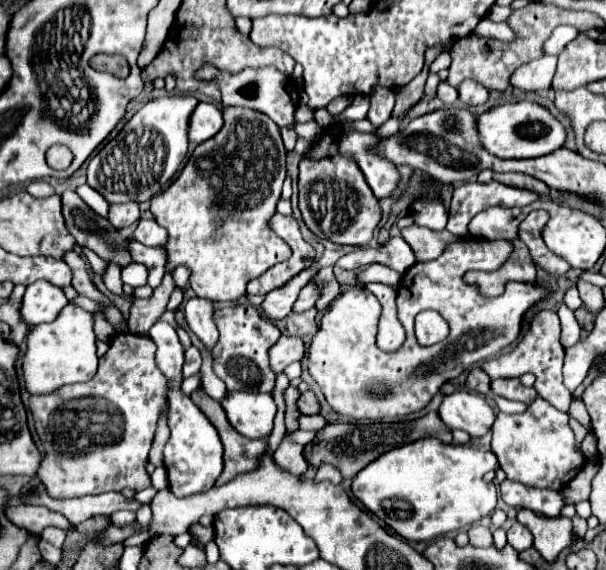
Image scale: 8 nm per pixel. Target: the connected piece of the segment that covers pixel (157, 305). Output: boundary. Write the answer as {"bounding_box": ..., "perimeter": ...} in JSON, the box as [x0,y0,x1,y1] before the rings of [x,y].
{"bounding_box":[128,272,174,336],"perimeter":[[[166,272],[162,284],[154,290],[154,294],[148,300],[136,298],[132,302],[130,318],[128,318],[128,328],[130,328],[132,334],[144,334],[144,336],[148,334],[148,330],[164,314],[172,290],[174,290],[174,280],[172,280],[172,274]]]}

